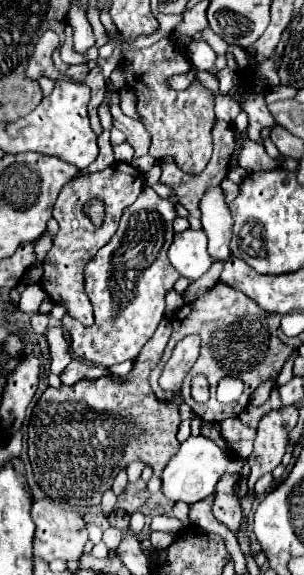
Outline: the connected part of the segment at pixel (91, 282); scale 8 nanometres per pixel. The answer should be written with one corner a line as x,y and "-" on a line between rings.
143,188
141,196
125,208
121,216
119,230
115,236
89,260
85,266
85,292
93,304
95,312
95,322
91,326
81,326
73,318
63,318
63,330
71,338
71,348
73,352
91,364
101,364
105,368
131,360
133,356
139,354
139,350
147,344
147,340
153,336
155,328
159,326
165,310
165,294
173,288
173,284
179,280
179,274
167,260
167,248
173,240
173,218
177,216
175,212
175,202
165,200
155,194
153,188

